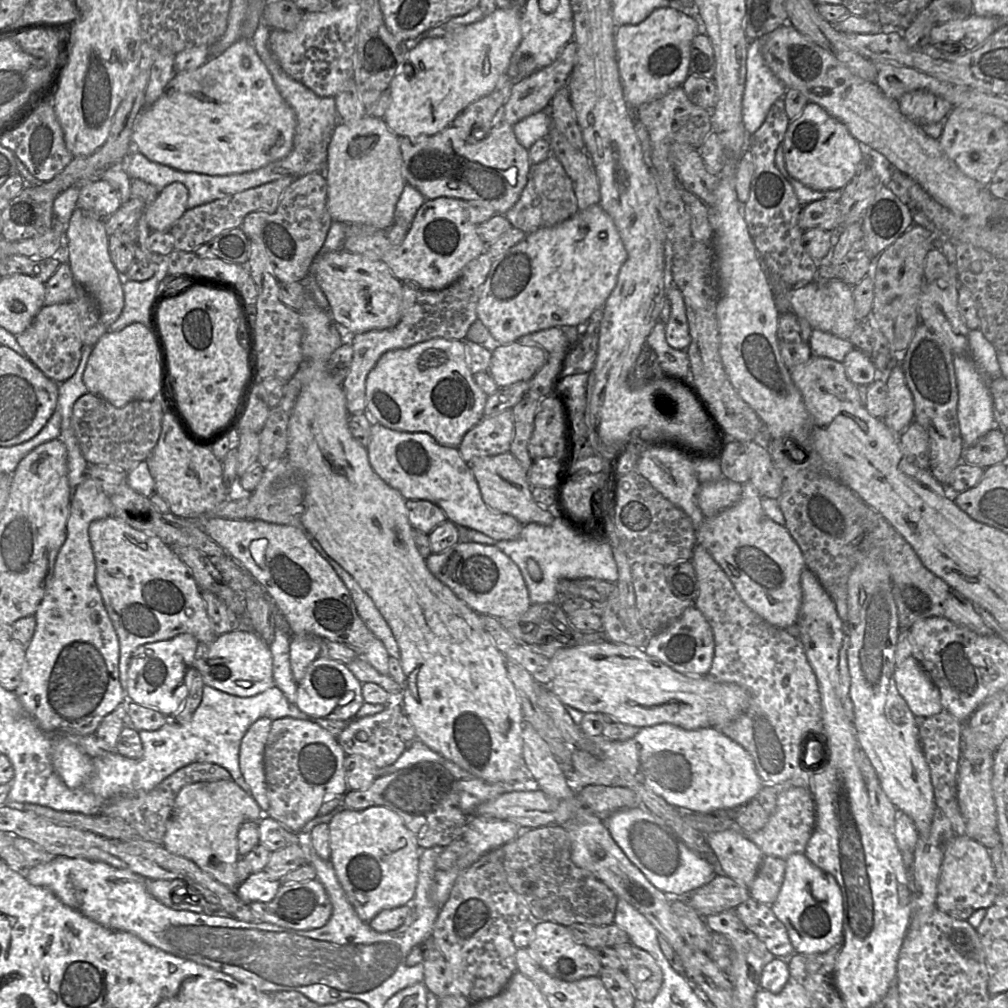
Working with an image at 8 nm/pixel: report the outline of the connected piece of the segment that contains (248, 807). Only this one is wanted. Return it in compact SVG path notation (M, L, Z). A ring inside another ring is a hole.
M232 779L197 782L184 786L177 794L167 822L163 846L172 854L195 863L201 870L231 890L237 888L235 867L238 859L237 834L246 821L258 822L264 814Z

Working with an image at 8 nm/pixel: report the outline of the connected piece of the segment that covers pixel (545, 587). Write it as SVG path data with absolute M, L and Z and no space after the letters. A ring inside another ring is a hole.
M556 517L550 525L525 524L519 537L514 540L495 540L476 530L463 526L457 527L459 542L494 545L517 564L526 582L531 604L559 603L557 584L564 578L596 578L615 583L619 577L610 544L605 539L588 539L576 535L560 517ZM530 558L541 570L540 580L532 578L527 570L527 562Z

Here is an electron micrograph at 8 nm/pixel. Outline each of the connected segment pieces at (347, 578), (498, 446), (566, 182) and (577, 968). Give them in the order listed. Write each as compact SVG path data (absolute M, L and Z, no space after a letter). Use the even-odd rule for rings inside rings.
M307 531L305 534L311 545L332 566L349 590L357 613L367 628L382 642L390 656L399 659L400 651L391 628L376 608L372 599L362 590L357 581L324 551L310 532Z
M512 409L483 418L464 436L458 451L465 462L509 452L514 433Z
M550 154L544 161L531 164L527 184L519 200L504 216L512 227L528 235L542 228L553 227L571 218L577 211L574 183L558 159Z
M554 922L537 923L534 938L526 949L531 952L546 973L567 982L600 976L603 968L592 949L575 940L569 927Z

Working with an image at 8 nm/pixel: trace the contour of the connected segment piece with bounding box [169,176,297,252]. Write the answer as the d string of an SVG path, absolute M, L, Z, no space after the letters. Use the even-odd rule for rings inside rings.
M287 176L222 199L187 209L169 230L174 238L174 250L195 252L199 246L210 241L223 231L240 228L247 214L256 211L275 212L282 193L295 178L297 177Z

